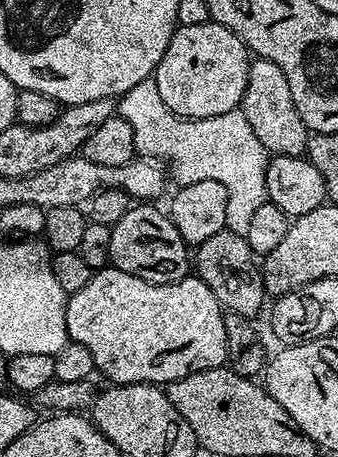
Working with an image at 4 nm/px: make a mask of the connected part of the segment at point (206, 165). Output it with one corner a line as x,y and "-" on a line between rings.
149,78
133,85
133,89
129,89
124,95
118,96
117,114
125,121
129,121
129,125
133,128
133,145
136,156
146,156
152,161
168,159
171,162
169,175
170,178
172,175
176,179
176,184
196,183
206,179
221,181
221,185
225,185
227,190
226,230
246,233
254,211
261,209
261,205
268,202
265,189
265,169
269,152
261,145
261,141
257,141
257,133
253,133
249,121
245,121
242,110
236,109
229,113
221,113
221,117
209,117
208,119
183,119
180,115
174,115
165,105
165,101
161,101
161,93
157,93
154,78

